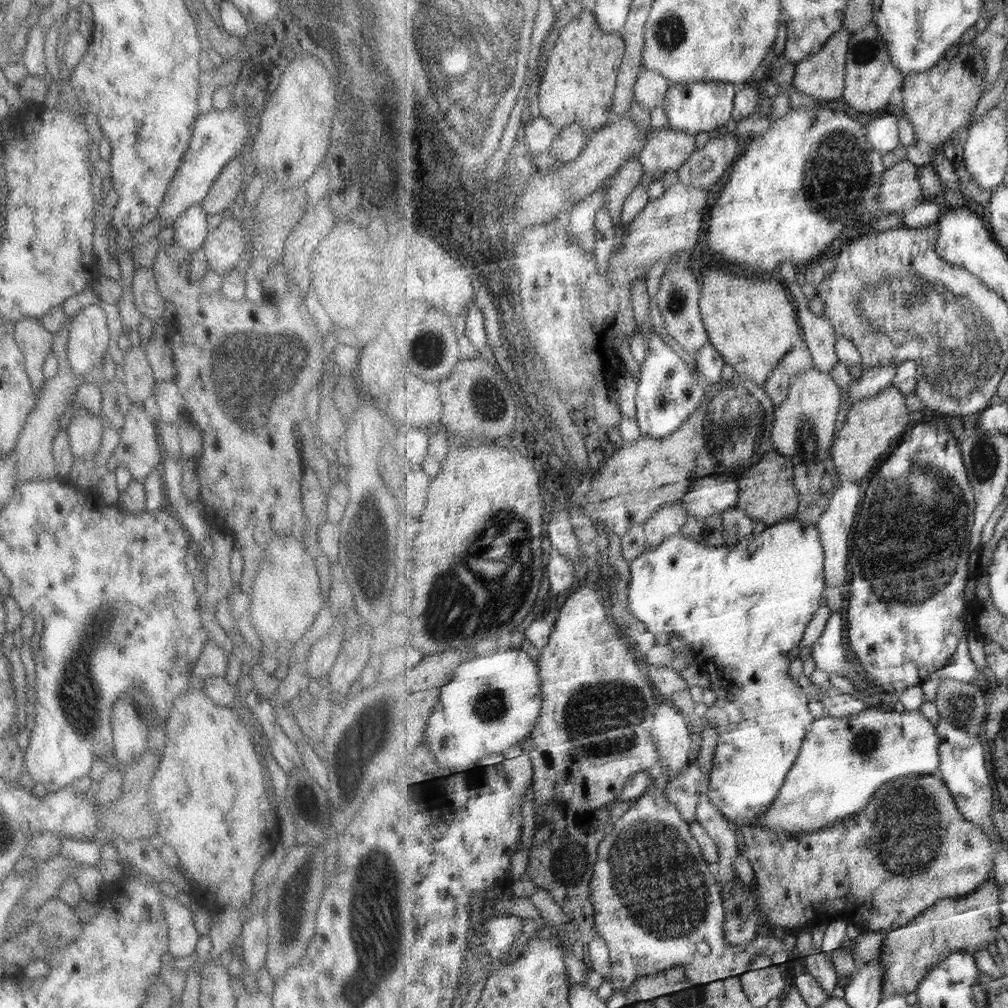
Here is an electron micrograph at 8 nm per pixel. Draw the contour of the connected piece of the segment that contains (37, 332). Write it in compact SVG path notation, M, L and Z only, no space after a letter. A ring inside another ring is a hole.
M21 318L14 323L12 338L22 352L27 379L37 396L37 391L43 387L41 366L46 356L50 354L52 335L41 327L37 319Z

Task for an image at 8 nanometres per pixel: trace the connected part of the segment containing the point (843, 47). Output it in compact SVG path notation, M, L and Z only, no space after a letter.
M844 26L835 33L824 47L809 58L796 65L796 73L792 85L798 92L813 99L815 103L826 103L844 96L846 89L846 64L850 50L852 32Z

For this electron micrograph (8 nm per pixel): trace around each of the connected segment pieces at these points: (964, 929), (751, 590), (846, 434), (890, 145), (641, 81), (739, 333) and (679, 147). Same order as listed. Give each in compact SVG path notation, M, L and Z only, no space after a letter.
M987 881L977 891L959 898L940 900L935 906L927 910L924 916L919 915L903 928L887 933L884 941L884 952L880 960L884 960L884 997L891 994L911 994L916 992L919 983L940 962L943 962L951 953L967 951L974 953L985 950L999 938L999 925L1003 923L1000 909L1000 888L996 882Z
M793 518L792 520L766 527L757 535L751 534L735 546L707 546L703 543L695 542L695 539L687 538L682 532L677 533L675 536L664 539L659 546L645 549L641 555L630 563L631 580L628 589L628 604L632 614L639 622L643 623L647 631L653 634L657 634L657 632L674 634L687 642L695 662L703 666L710 676L709 687L715 692L716 699L714 704L704 713L701 721L714 726L718 743L710 774L708 796L711 804L715 804L725 818L735 822L740 828L743 826L754 826L754 823L759 822L777 800L787 775L795 766L802 744L816 721L813 718L813 714L809 712L810 698L807 690L799 684L798 680L792 678L787 670L789 670L789 664L791 664L789 652L801 644L807 626L811 624L813 616L817 614L817 610L823 604L823 592L827 590L825 562L826 551L822 545L822 537L818 525L799 522Z
M890 387L875 397L852 404L845 424L834 436L830 450L836 473L841 481L863 480L873 468L880 467L909 430L909 408L899 388Z
M891 111L887 115L869 122L867 134L869 134L871 146L883 155L895 150L901 144L897 117Z
M644 70L636 82L634 98L645 110L650 111L658 106L663 108L671 85L672 82L663 75L657 74L654 70Z
M713 267L704 268L701 279L700 310L710 344L723 355L726 364L734 368L736 376L750 379L763 388L769 381L771 373L791 352L795 336L802 335L802 328L795 312L796 304L790 294L788 283L781 283L779 279L780 276L777 274L762 277L742 276L731 270Z
M670 126L651 130L646 145L638 154L644 172L678 171L697 150L695 135L677 131Z

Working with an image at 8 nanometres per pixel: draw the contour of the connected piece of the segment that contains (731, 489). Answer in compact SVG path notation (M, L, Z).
M713 475L697 479L684 494L682 502L689 516L709 518L735 507L739 498L739 483L733 476Z

